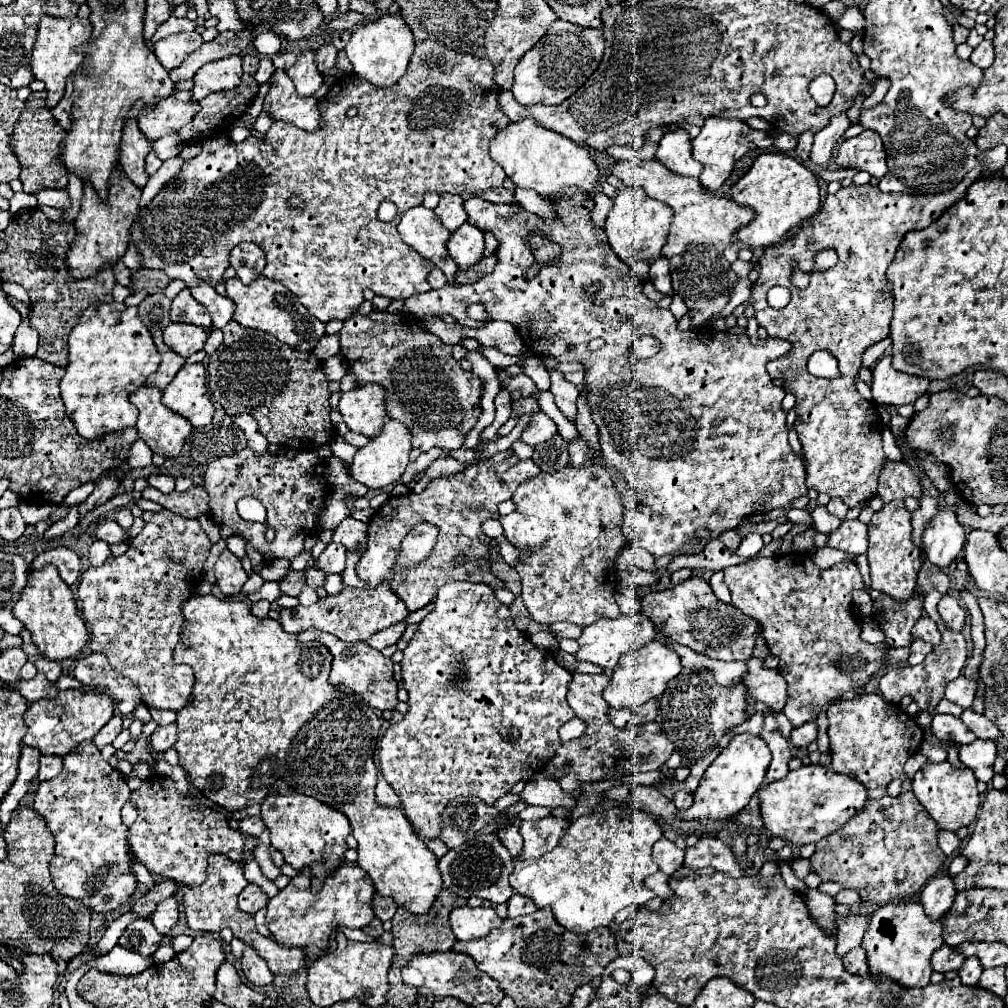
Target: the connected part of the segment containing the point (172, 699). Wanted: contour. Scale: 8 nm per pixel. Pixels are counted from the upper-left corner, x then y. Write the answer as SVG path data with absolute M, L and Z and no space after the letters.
M165 508L159 512L143 512L141 518L145 520L145 526L129 540L129 550L117 558L109 556L99 568L89 566L83 572L77 594L83 618L91 630L91 652L105 654L117 672L131 678L139 686L147 706L181 710L187 704L195 682L193 670L189 666L175 664L173 660L173 650L179 644L179 632L183 626L181 604L193 596L195 586L201 582L203 562L209 556L211 542L197 520L171 514Z

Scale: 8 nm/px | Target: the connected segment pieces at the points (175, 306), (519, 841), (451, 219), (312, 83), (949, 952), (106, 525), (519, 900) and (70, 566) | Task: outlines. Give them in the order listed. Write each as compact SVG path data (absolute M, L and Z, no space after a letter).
M189 290L179 292L177 298L173 298L171 304L171 320L173 322L185 322L185 324L195 324L203 326L205 330L211 328L211 316L207 314L205 306L199 304Z
M509 826L505 830L501 830L497 834L499 842L509 850L509 854L513 856L513 860L517 860L521 856L521 848L523 848L523 838L519 834L519 828L517 826Z
M441 194L435 214L443 222L443 226L451 232L455 232L467 220L467 212L463 210L463 198L453 194Z
M313 50L301 54L297 58L295 66L291 66L287 70L287 76L293 80L299 96L313 96L313 92L323 84L323 76L317 70L315 52Z
M943 944L931 958L931 966L935 972L949 972L949 970L959 970L961 964L965 962L965 956L959 954L955 948Z
M101 520L97 530L95 530L95 536L99 540L105 540L109 544L119 544L121 540L127 540L129 538L129 532L123 530L115 520Z
M513 894L513 898L507 902L507 906L509 906L509 918L517 918L517 916L531 914L537 910L535 902L531 898L521 896L521 894Z
M63 546L51 548L51 550L39 554L39 556L33 560L33 568L37 568L37 570L43 568L45 564L57 566L61 578L63 578L69 586L77 580L79 572L81 572L81 560L79 560L79 556L77 556L73 550L63 548Z

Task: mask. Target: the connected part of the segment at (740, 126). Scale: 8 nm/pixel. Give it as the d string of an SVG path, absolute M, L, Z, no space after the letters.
M707 118L701 132L693 138L693 156L703 164L703 172L699 176L701 184L709 190L715 192L723 186L723 182L729 178L733 164L747 154L753 148L769 148L773 144L773 138L767 132L759 132L747 126L747 122L737 120L737 118Z

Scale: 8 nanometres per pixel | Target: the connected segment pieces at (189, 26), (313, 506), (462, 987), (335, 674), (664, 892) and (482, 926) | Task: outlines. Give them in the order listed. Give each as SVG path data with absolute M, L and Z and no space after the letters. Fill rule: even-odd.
M171 16L163 26L159 26L159 28L157 28L157 32L155 32L155 36L151 38L151 42L157 42L157 40L161 40L161 38L169 36L169 34L193 31L195 30L195 26L197 26L197 24L195 24L195 22L191 22L189 18L175 18L175 16Z
M245 448L245 450L241 450L241 452L233 454L233 456L217 458L217 460L213 460L207 466L205 482L203 482L203 486L205 486L207 494L209 494L209 508L211 508L213 520L217 524L221 524L221 526L231 526L237 532L241 532L243 538L255 550L259 550L267 560L269 558L287 558L287 560L293 560L303 550L303 540L307 536L315 536L319 532L319 516L323 514L325 500L331 494L331 486L329 486L329 482L325 478L325 468L327 468L327 460L319 458L317 452L313 452L313 450L303 450L303 452L297 452L295 458L285 458L285 456L271 454L271 452L255 454L251 448ZM243 496L255 496L267 508L267 520L263 524L247 522L247 520L239 518L235 504ZM267 528L275 530L275 540L273 542L265 540L265 530Z
M455 950L411 956L403 966L403 982L409 986L417 986L417 988L419 986L431 988L435 1000L443 1000L447 996L453 996L469 1006L479 1006L485 1002L497 1006L505 998L505 992L499 988L499 982L489 978L489 974L481 972L475 966L475 960L471 956L455 952Z
M303 630L297 634L301 642L317 640L329 648L333 654L333 666L329 674L329 682L333 686L347 686L351 688L359 698L369 702L369 706L379 710L393 710L397 704L397 682L393 678L393 662L391 658L385 658L381 652L373 650L367 642L343 642L327 632L319 630Z
M657 872L657 874L649 876L649 878L645 880L645 886L647 886L649 890L653 890L657 896L661 896L663 900L667 900L667 898L671 896L669 876L667 876L667 874L663 874L663 872Z
M455 908L449 916L451 930L457 940L475 940L487 936L493 928L501 926L501 918L495 914L495 910L489 908Z

